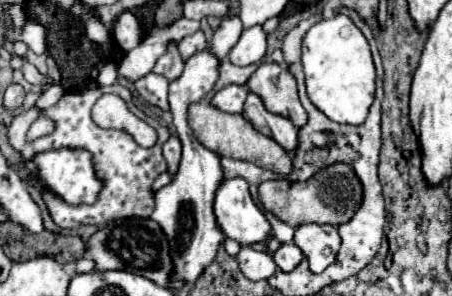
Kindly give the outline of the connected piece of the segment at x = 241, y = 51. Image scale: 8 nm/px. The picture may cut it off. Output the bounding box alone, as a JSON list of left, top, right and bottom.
[229,25,267,67]

